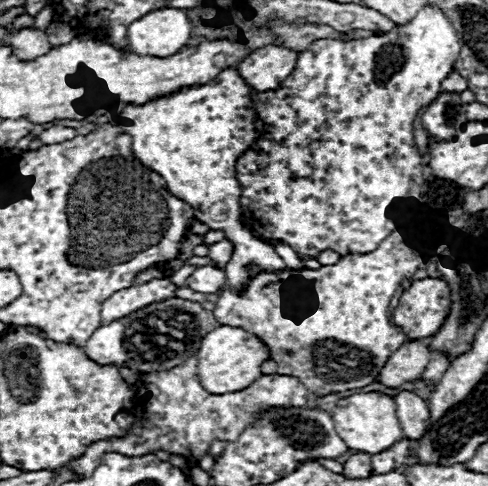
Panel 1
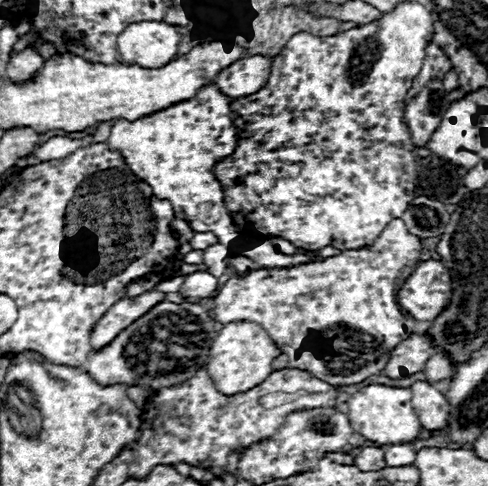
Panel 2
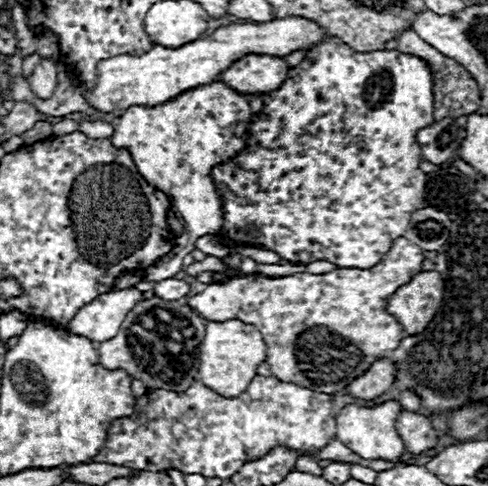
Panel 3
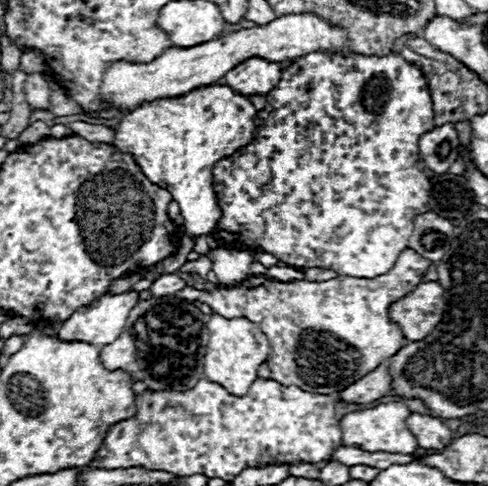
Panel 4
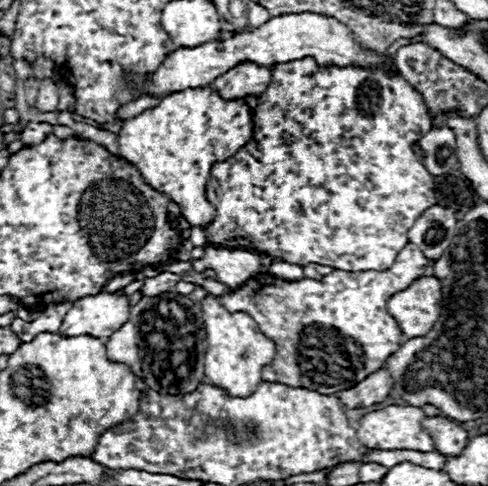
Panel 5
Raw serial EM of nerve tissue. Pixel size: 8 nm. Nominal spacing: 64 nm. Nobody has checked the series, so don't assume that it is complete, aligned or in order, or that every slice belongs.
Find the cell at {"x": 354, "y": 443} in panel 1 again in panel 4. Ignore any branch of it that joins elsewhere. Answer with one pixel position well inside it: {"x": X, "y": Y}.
{"x": 382, "y": 429}

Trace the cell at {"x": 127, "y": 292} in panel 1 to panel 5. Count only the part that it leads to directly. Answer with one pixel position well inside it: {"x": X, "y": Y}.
{"x": 92, "y": 315}

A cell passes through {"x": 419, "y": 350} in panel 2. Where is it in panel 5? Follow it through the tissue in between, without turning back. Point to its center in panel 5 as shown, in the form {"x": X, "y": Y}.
{"x": 377, "y": 387}

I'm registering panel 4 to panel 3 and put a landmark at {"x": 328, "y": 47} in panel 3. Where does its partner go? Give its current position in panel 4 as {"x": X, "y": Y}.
{"x": 324, "y": 47}

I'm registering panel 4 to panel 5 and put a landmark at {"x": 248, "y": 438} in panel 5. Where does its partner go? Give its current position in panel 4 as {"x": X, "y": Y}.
{"x": 245, "y": 433}

